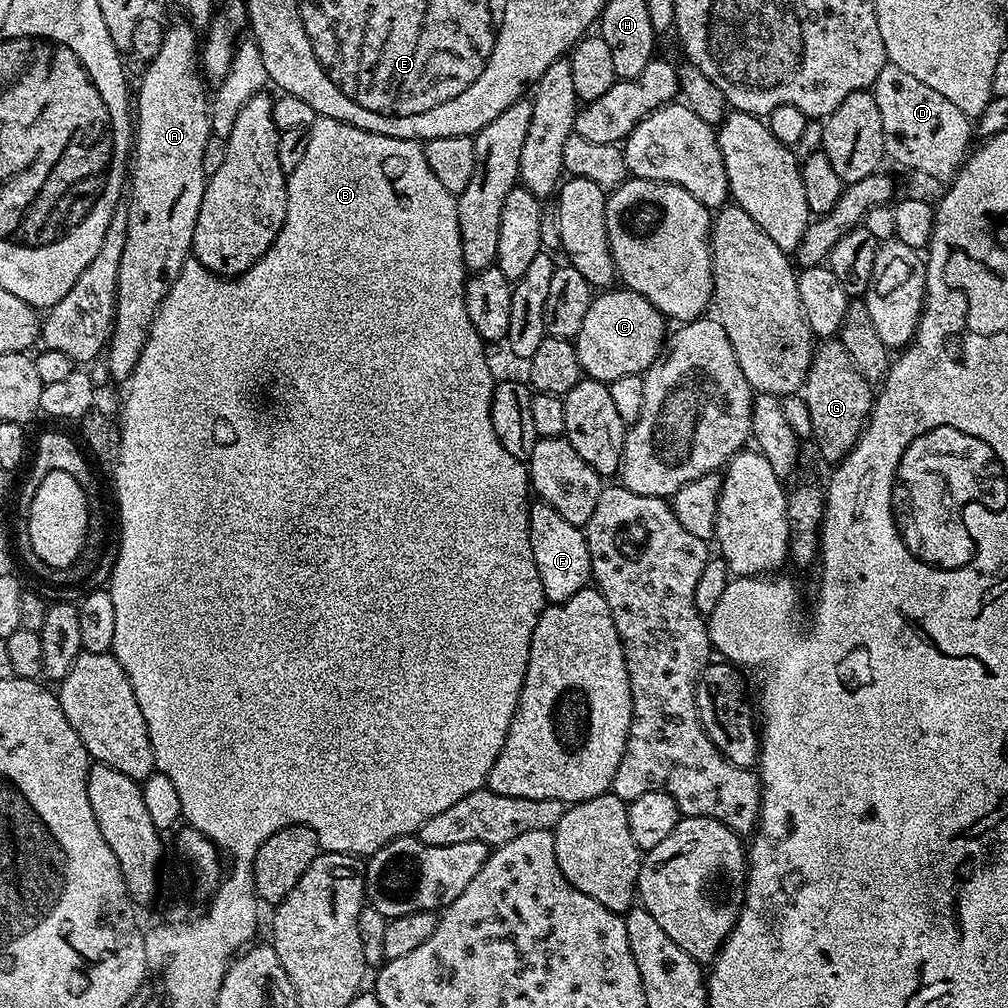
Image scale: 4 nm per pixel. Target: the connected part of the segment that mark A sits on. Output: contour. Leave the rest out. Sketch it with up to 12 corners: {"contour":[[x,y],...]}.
{"contour":[[197,29],[140,80],[108,357],[127,381],[192,252],[210,98]]}

